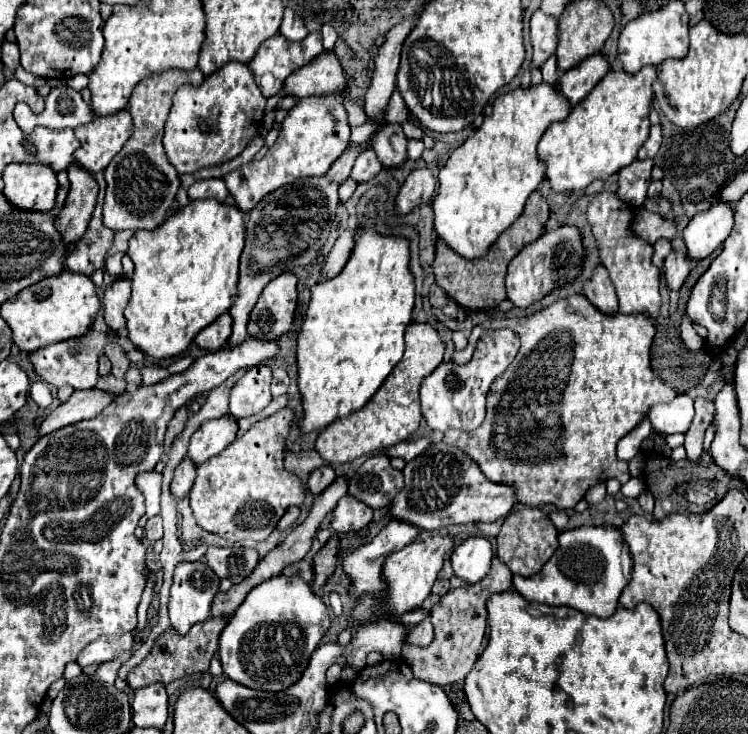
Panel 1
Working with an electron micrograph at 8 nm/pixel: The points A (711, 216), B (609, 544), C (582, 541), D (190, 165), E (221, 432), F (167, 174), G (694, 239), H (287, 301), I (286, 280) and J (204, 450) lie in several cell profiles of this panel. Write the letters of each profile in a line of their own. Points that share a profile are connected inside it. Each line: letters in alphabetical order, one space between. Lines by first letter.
A G
B C
D
E J
F
H I

